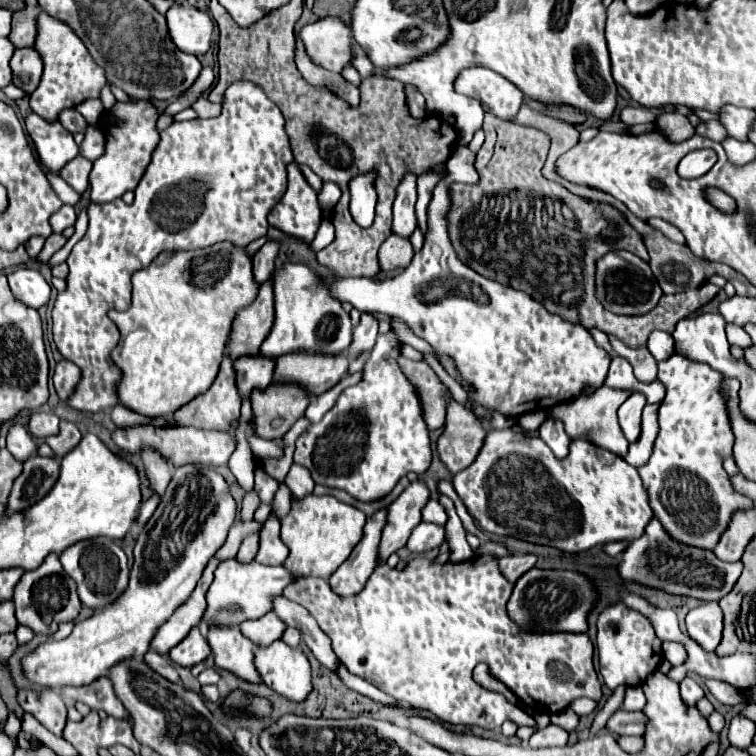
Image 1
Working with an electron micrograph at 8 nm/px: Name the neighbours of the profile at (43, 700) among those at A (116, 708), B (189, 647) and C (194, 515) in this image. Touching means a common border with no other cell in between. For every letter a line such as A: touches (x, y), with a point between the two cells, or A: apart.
A: touches (62, 696)
B: apart
C: touches (49, 687)

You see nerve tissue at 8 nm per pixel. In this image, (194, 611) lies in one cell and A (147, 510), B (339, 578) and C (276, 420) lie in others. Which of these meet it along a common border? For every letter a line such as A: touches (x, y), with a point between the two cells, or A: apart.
A: apart
B: apart
C: apart

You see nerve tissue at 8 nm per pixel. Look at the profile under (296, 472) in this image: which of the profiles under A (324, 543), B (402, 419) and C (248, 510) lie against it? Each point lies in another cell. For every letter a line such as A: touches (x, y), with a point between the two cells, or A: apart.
A: touches (301, 498)
B: touches (307, 470)
C: apart

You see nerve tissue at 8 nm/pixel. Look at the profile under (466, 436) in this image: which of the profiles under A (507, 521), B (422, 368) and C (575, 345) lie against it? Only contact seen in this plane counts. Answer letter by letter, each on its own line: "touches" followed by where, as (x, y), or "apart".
A: touches (476, 452)
B: touches (446, 408)
C: touches (472, 416)

